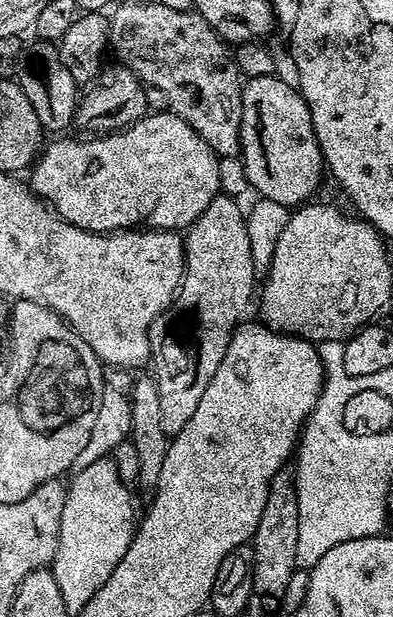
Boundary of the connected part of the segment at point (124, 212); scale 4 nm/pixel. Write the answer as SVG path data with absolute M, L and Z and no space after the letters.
M173 112L164 114L147 113L138 119L131 126L124 130L115 130L109 134L101 136L86 136L86 139L66 138L70 136L62 136L59 142L54 142L45 147L39 153L32 169L29 171L28 185L35 195L49 209L53 210L59 218L63 218L68 224L72 224L76 228L84 228L91 230L93 234L113 234L131 228L149 228L152 230L168 230L171 232L185 231L192 223L201 216L204 208L208 208L208 204L212 204L214 198L219 197L220 175L217 171L219 155L214 153L210 145L199 136L186 121L180 116L176 116Z

